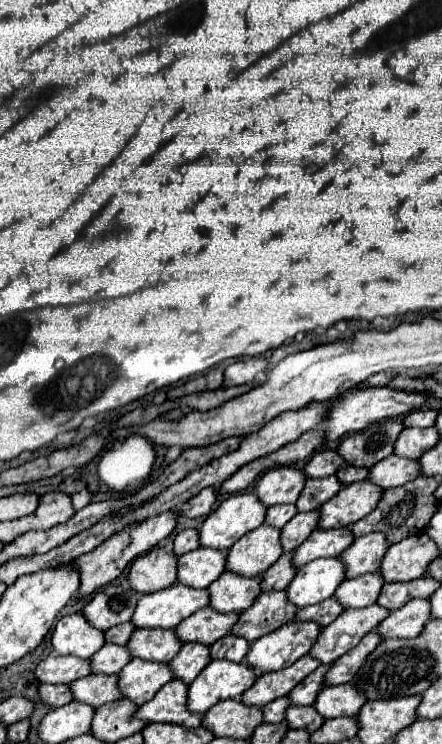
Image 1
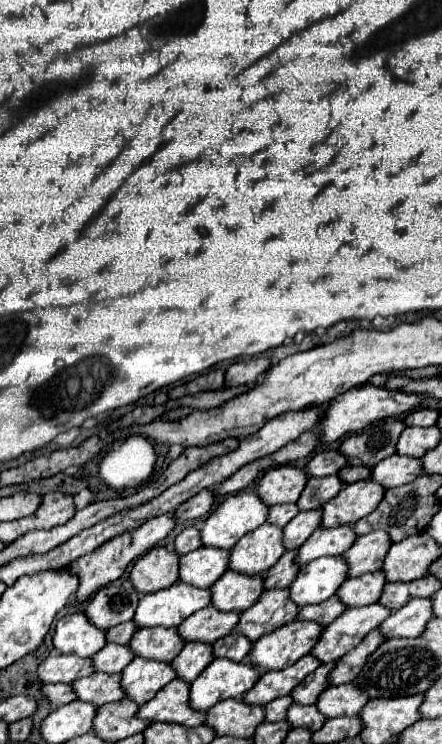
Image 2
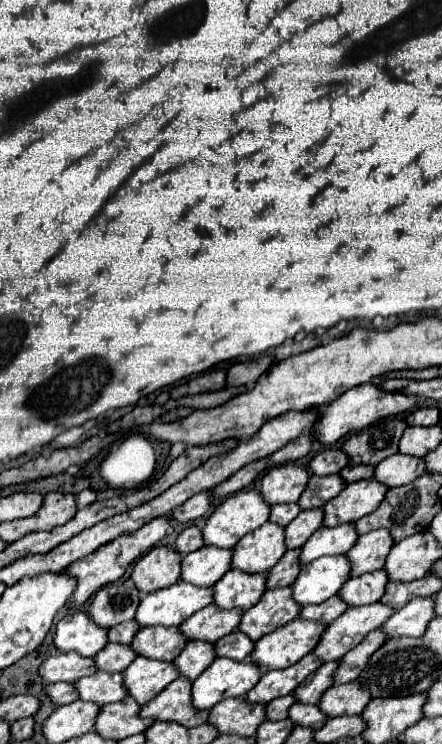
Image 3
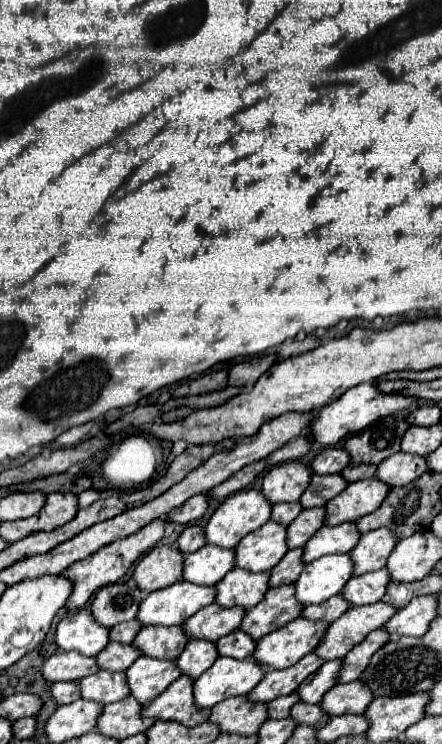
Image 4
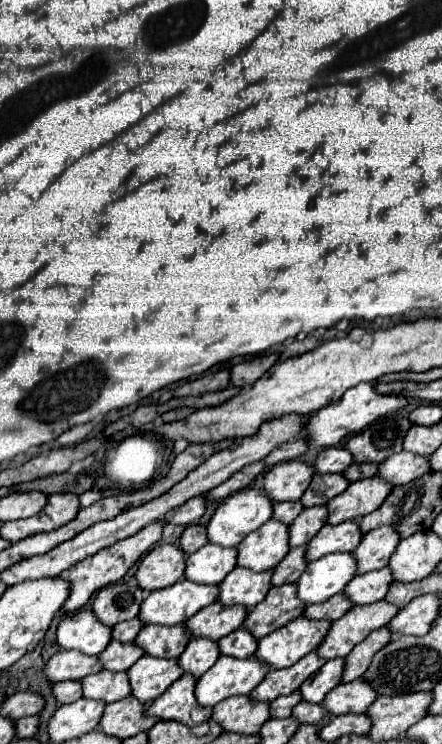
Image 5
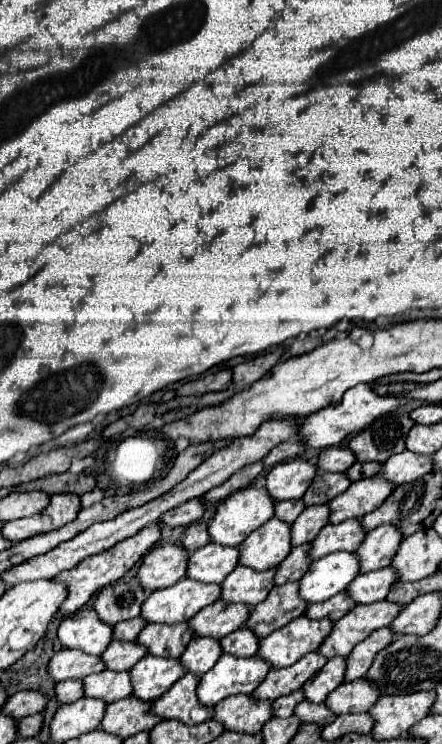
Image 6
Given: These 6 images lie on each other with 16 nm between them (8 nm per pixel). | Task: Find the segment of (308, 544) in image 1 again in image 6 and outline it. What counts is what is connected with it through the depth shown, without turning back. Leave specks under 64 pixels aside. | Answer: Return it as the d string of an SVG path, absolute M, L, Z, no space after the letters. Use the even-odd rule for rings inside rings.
M348 520L342 524L326 524L320 534L310 542L308 556L310 560L318 560L330 552L354 552L364 538L364 530L360 528L360 520Z

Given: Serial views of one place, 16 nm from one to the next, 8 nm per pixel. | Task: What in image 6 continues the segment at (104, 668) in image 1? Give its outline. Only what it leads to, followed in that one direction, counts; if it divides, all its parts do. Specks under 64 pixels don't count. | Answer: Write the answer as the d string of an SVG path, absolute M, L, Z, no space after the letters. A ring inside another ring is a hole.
M112 640L110 646L100 654L100 660L108 670L122 672L132 668L132 664L136 664L136 660L140 660L142 656L146 656L146 652L144 648L140 648L140 644Z

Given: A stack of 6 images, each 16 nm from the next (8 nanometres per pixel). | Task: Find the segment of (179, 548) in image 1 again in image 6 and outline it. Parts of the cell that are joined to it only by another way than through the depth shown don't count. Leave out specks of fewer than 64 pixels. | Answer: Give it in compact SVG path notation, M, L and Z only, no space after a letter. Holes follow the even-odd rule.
M190 524L184 532L184 538L182 538L182 548L186 552L196 552L198 548L206 546L210 540L208 540L208 534L206 534L206 524Z

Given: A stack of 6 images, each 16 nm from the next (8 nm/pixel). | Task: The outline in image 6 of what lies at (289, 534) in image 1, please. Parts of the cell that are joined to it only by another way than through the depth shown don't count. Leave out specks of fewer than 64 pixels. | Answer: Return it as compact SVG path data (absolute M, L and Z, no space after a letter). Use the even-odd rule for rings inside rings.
M328 506L306 508L292 522L292 528L290 528L292 546L308 544L308 540L312 540L312 536L316 536L316 532L320 532L320 528L326 526L326 524L328 524Z

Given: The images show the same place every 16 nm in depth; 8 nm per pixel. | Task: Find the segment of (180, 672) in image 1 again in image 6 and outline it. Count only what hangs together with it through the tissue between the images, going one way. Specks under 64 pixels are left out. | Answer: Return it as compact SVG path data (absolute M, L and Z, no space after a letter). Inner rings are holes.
M192 638L180 658L180 664L184 666L186 672L202 676L204 672L208 672L216 664L216 660L220 656L222 656L222 652L220 652L220 644L216 640Z

